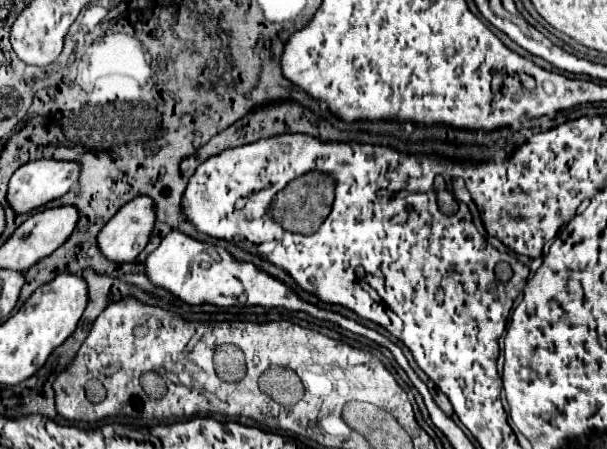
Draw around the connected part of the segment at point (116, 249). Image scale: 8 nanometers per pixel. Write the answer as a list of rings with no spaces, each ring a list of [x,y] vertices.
[[[137,196],[121,206],[97,234],[99,252],[115,264],[133,262],[151,236],[153,212],[155,208],[149,196]]]

